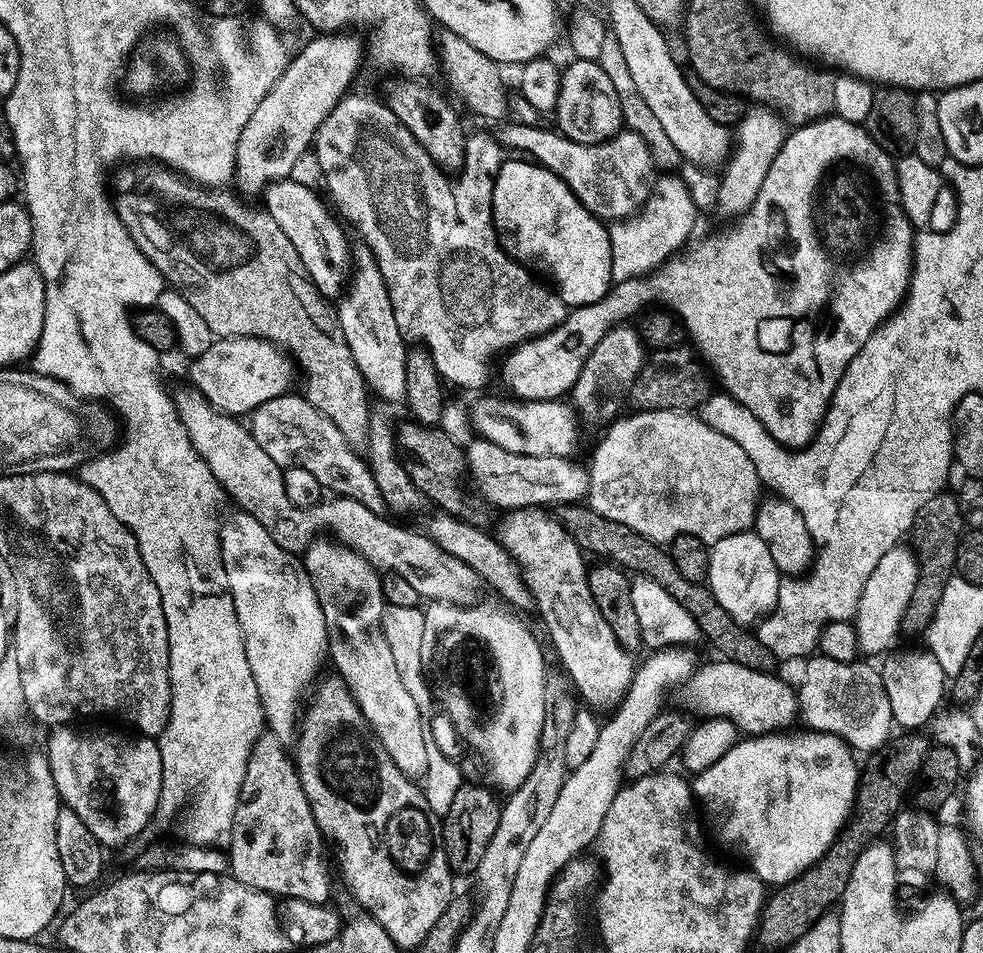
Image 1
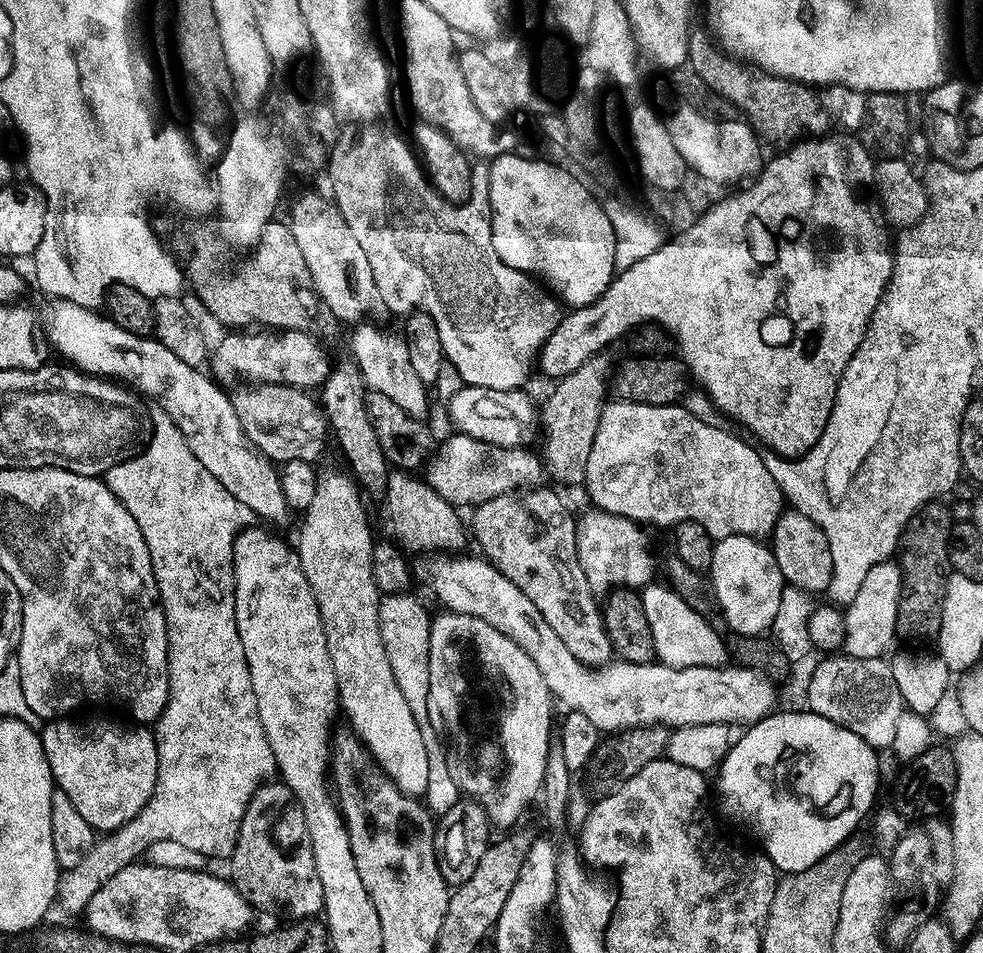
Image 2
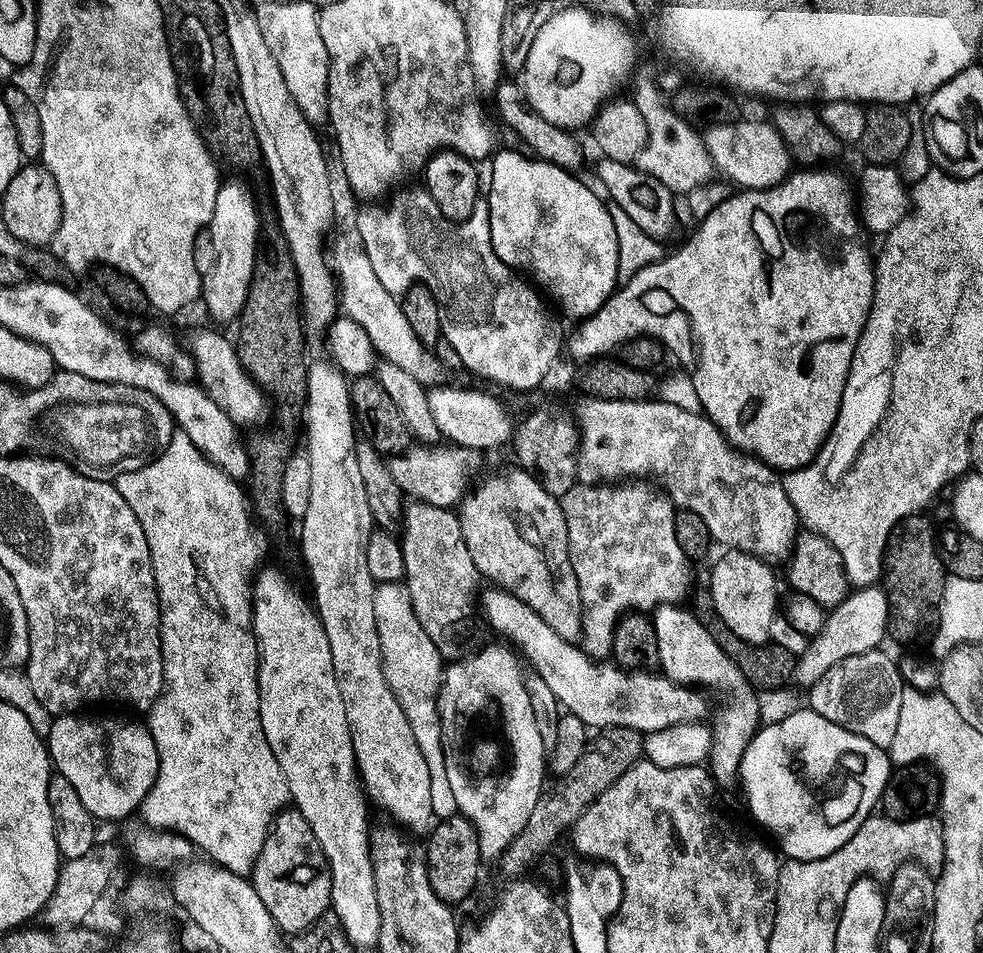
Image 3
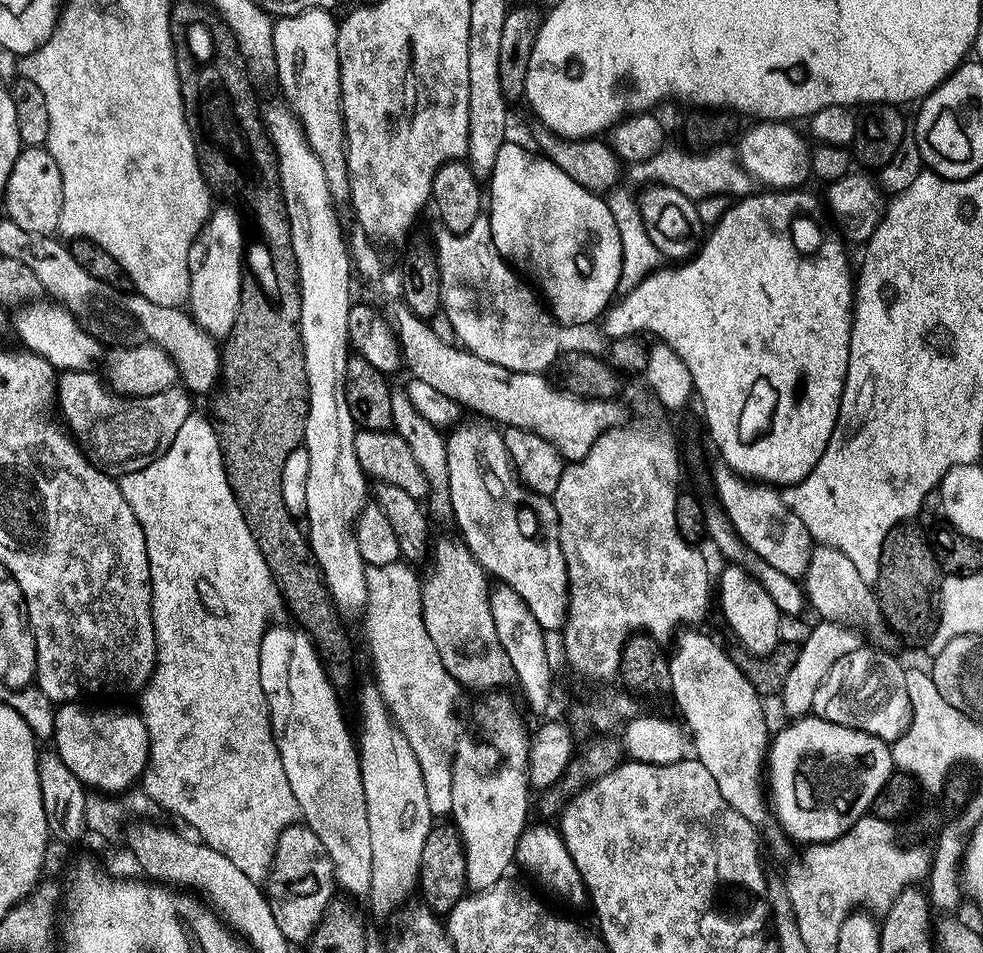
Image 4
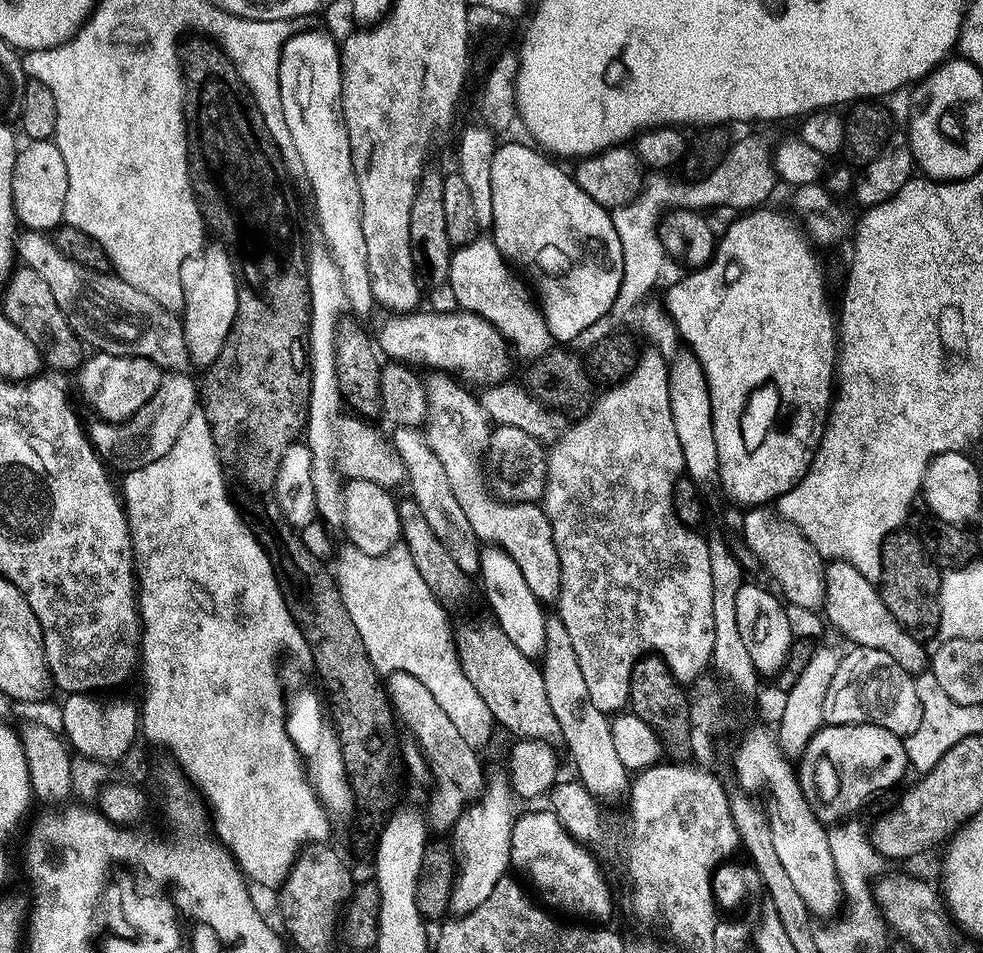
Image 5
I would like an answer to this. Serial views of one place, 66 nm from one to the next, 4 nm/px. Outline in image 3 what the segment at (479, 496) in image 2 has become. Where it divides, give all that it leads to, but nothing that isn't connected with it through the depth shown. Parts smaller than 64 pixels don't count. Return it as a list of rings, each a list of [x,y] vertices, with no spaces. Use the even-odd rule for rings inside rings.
[[[412,446],[396,456],[387,457],[388,469],[398,482],[405,497],[421,500],[430,506],[455,509],[469,491],[468,479],[472,476],[472,468],[468,463],[474,456],[471,448],[455,446]]]

